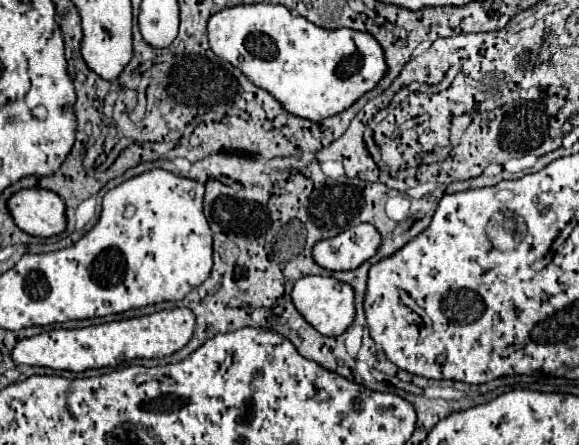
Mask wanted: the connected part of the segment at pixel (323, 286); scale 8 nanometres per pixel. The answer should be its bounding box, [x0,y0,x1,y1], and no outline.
[291,277,355,337]

